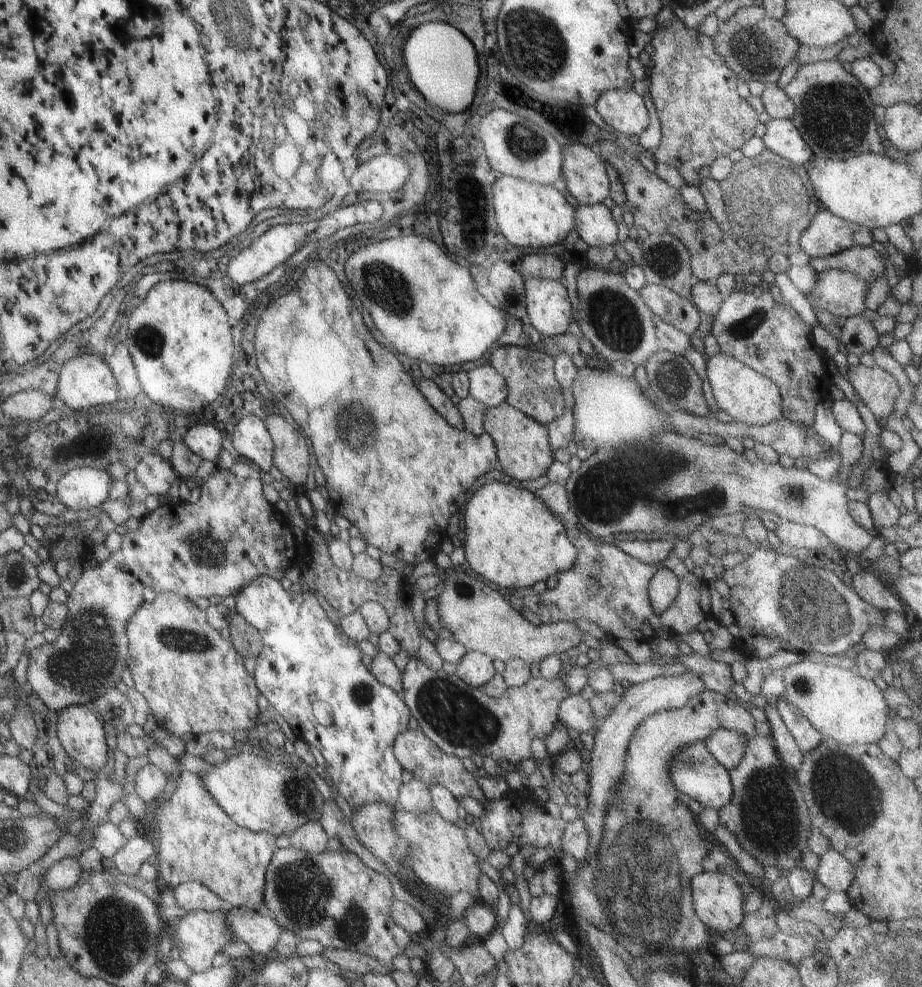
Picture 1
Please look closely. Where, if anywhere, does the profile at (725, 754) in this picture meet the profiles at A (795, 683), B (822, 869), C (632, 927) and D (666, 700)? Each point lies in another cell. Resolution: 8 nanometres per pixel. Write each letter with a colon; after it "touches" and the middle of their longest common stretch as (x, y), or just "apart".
A: apart
B: apart
C: touches (725, 728)
D: apart

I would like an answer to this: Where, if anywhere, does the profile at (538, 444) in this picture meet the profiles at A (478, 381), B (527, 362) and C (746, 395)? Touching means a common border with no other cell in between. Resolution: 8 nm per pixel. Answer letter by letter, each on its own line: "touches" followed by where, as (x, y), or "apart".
A: touches (495, 405)
B: touches (524, 413)
C: apart

